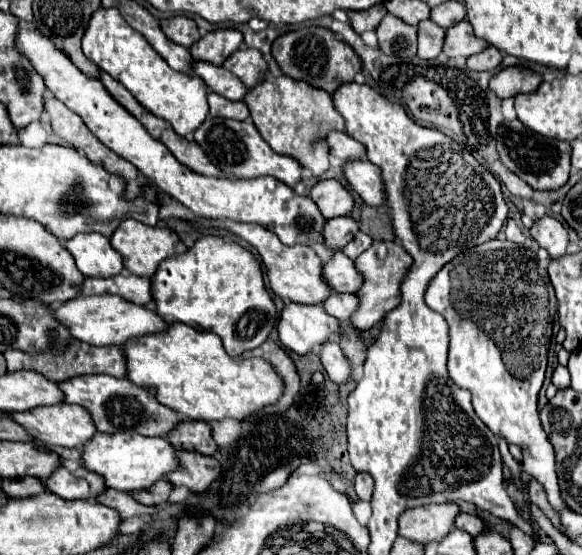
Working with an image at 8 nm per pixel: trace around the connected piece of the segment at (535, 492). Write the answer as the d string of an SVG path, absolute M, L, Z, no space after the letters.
M530 481L528 483L528 495L530 495L530 499L532 499L532 503L536 503L546 515L548 515L548 519L554 523L554 527L558 527L560 525L560 521L558 521L558 515L556 515L556 511L550 507L550 503L546 501L546 495L544 495L544 489L542 489L542 485L538 485L538 481Z

